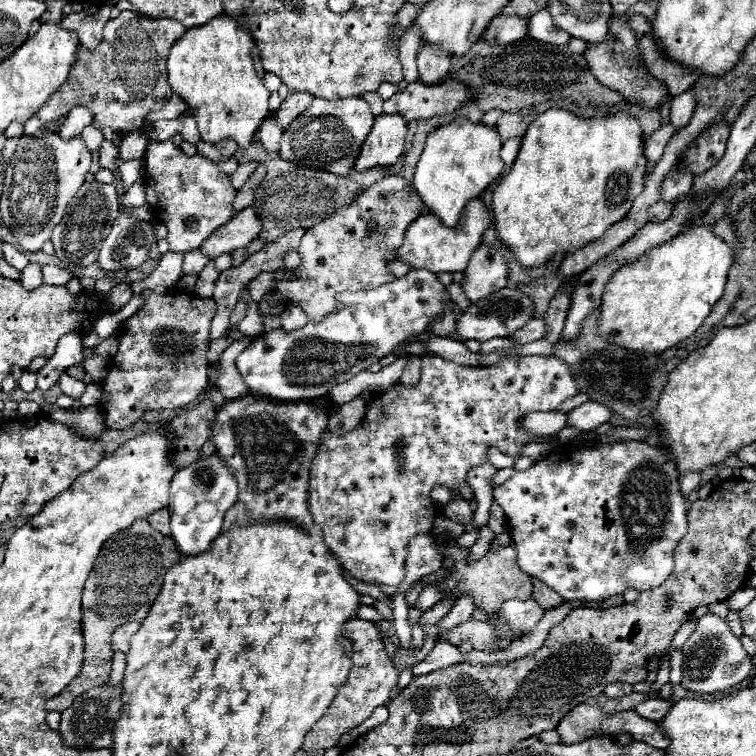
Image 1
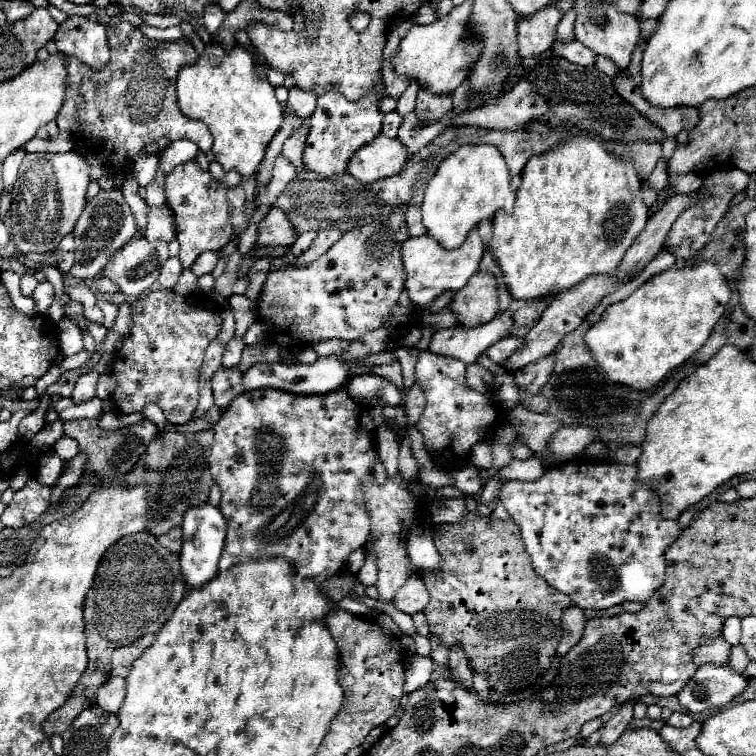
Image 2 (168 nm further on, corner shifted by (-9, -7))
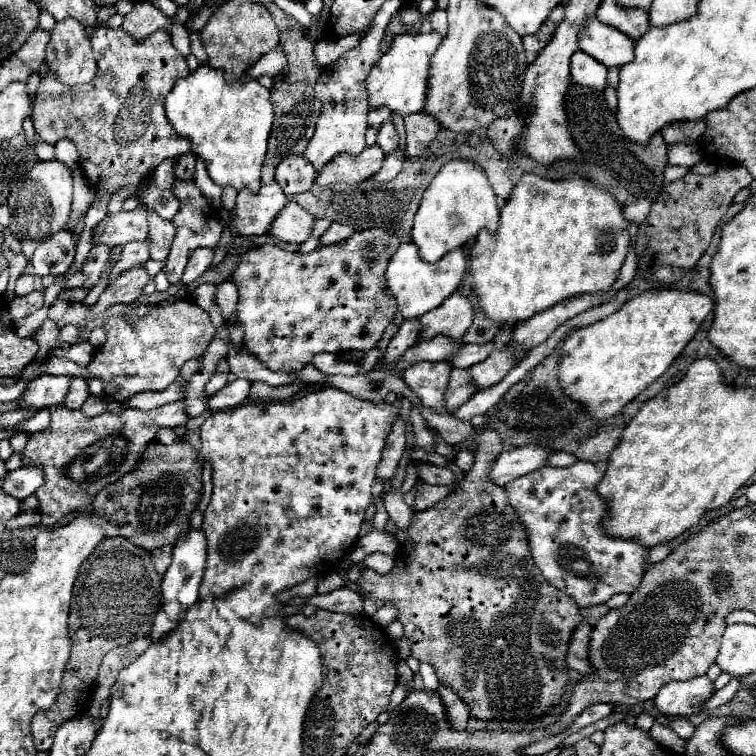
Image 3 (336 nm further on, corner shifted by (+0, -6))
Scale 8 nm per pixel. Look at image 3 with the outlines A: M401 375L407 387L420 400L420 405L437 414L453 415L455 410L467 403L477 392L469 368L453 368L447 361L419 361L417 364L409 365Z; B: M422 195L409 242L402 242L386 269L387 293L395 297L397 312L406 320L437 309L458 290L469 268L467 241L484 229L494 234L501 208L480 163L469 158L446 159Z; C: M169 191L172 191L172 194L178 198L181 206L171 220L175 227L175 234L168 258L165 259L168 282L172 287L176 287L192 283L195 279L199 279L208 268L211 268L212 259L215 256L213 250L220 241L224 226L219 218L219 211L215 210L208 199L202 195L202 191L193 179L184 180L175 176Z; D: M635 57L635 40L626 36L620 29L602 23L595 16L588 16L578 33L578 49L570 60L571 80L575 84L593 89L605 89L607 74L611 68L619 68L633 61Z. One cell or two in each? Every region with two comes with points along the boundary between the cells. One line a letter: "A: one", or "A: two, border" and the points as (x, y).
A: two, border (453, 368), (445, 388), (444, 400), (445, 405), (449, 409), (454, 410)
B: two, border (410, 240), (417, 247), (419, 256), (430, 262), (434, 262), (453, 248), (465, 247)
C: two, border (213, 249), (203, 246), (196, 248), (191, 253), (180, 277), (181, 283)
D: two, border (578, 48), (594, 57), (609, 68)

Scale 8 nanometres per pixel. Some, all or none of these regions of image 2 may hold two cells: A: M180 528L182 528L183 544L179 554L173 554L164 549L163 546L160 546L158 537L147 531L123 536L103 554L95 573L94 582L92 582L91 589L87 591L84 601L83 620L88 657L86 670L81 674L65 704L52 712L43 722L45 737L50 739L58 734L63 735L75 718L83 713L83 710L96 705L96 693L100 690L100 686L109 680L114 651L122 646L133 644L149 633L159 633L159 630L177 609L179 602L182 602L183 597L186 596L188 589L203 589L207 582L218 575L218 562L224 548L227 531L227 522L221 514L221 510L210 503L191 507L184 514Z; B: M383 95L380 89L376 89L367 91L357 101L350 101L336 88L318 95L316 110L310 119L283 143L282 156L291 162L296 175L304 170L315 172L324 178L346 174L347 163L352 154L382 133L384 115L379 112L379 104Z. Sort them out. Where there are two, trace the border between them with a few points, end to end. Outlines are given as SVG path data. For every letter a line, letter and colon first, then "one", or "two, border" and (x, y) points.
A: two, border (178, 554), (179, 574), (187, 589)
B: two, border (307, 121), (309, 127), (302, 152), (302, 164), (306, 169)

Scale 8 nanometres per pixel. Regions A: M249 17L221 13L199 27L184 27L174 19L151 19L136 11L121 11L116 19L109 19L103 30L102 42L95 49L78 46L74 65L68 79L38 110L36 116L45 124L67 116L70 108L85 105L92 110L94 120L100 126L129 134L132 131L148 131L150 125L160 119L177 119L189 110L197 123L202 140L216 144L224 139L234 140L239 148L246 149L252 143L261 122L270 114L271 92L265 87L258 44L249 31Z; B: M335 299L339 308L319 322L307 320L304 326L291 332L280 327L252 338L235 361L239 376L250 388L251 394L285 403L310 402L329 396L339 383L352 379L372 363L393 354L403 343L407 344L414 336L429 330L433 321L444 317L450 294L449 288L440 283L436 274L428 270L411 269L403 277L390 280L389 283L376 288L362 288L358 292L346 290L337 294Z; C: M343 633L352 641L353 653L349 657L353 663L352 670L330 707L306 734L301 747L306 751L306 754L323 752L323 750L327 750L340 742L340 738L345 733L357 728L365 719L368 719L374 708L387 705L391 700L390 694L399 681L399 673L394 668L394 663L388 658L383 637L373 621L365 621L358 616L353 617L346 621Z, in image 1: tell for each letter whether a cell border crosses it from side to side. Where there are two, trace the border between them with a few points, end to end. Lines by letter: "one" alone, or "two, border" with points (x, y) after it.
A: two, border (187, 28), (169, 48), (165, 58), (165, 66), (169, 86), (181, 96), (189, 109)
B: one
C: one

